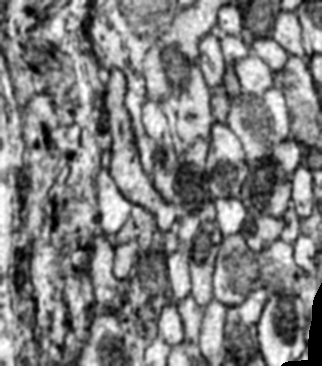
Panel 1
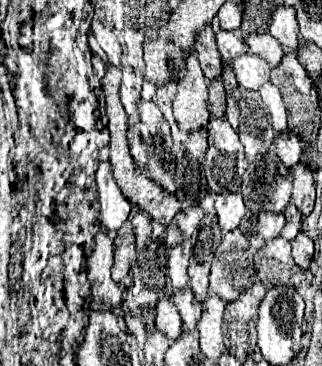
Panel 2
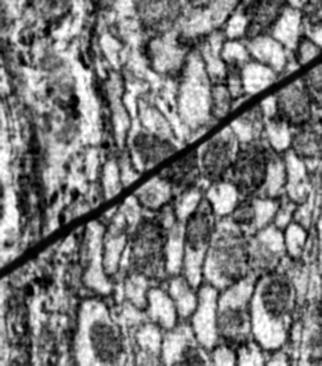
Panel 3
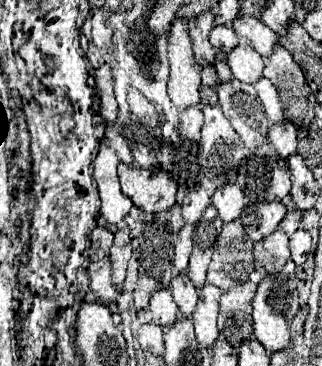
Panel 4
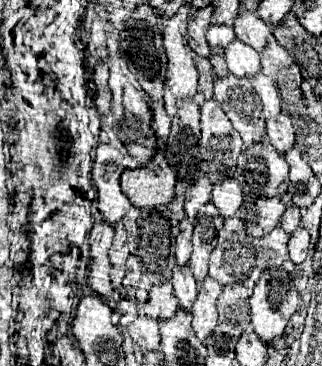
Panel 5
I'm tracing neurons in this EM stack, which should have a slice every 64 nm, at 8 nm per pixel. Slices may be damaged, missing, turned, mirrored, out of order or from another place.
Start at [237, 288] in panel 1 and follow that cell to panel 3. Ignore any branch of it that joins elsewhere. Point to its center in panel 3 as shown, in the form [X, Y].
[227, 261]

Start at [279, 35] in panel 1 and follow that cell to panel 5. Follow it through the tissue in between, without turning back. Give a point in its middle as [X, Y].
[276, 4]

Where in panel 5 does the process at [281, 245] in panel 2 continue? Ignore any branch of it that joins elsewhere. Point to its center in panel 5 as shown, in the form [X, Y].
[272, 251]

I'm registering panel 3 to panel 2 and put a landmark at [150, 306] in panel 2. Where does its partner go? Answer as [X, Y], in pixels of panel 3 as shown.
[145, 299]

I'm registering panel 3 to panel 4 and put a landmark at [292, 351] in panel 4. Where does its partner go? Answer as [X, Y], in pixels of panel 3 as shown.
[287, 344]

